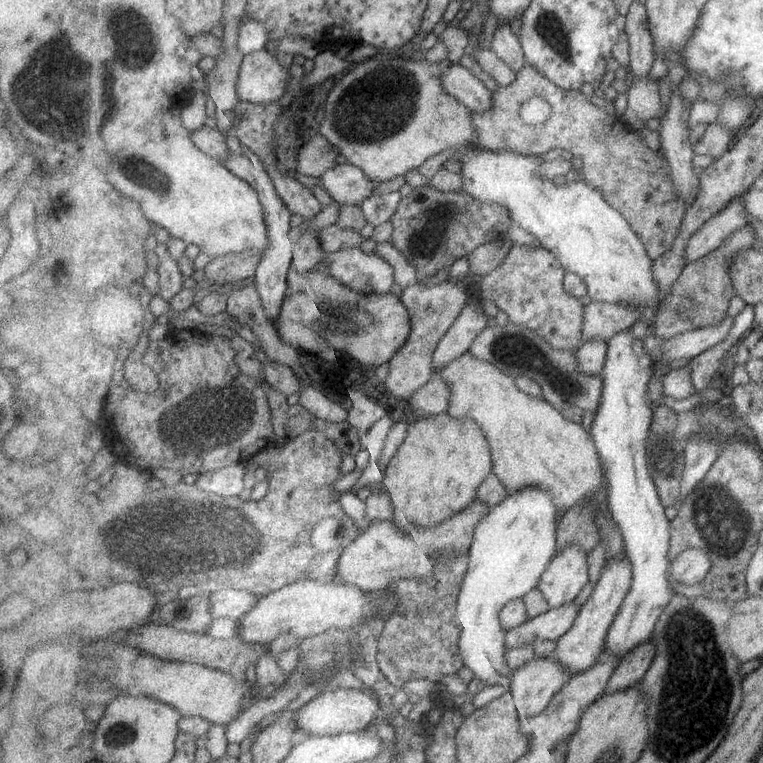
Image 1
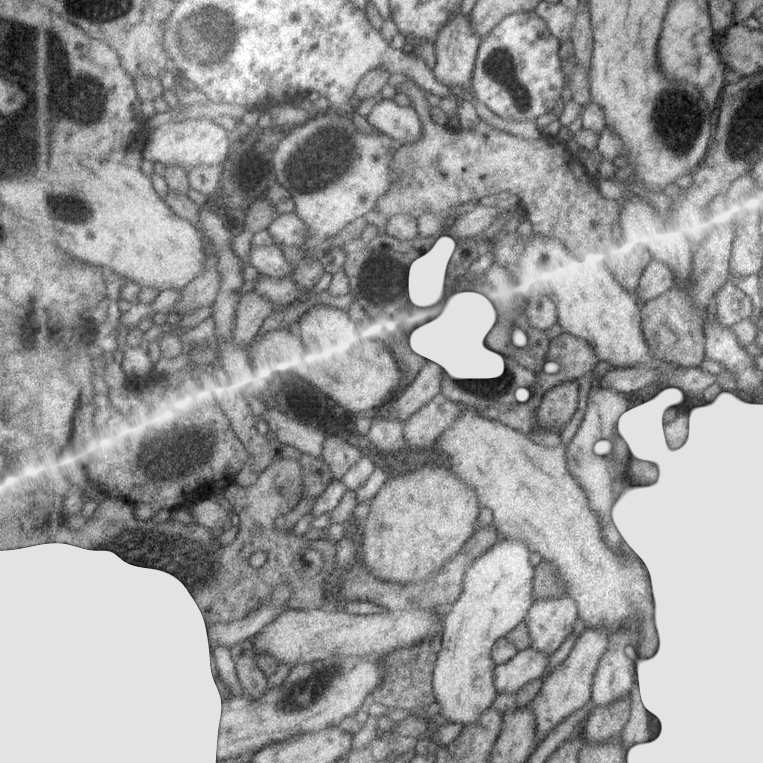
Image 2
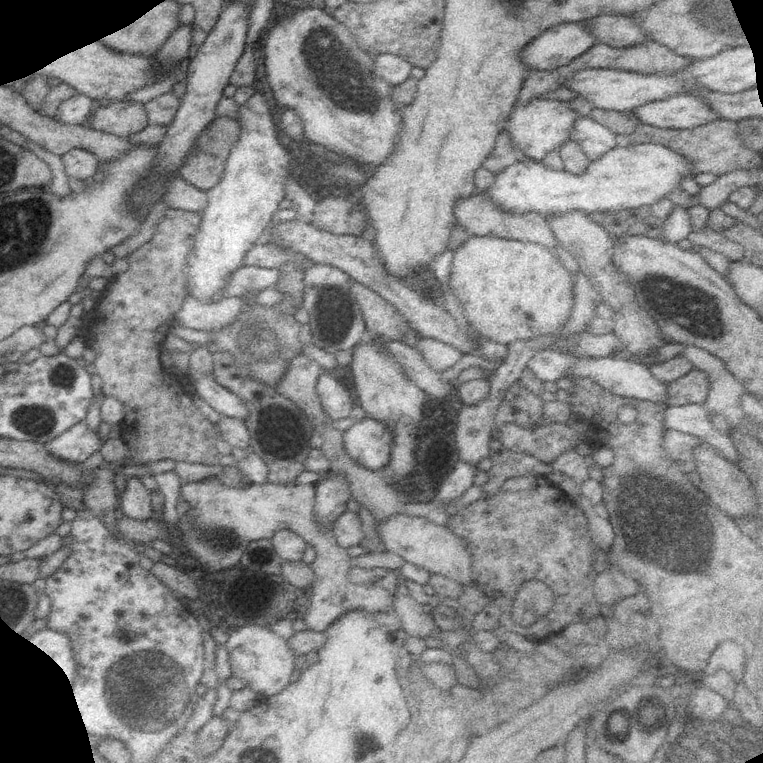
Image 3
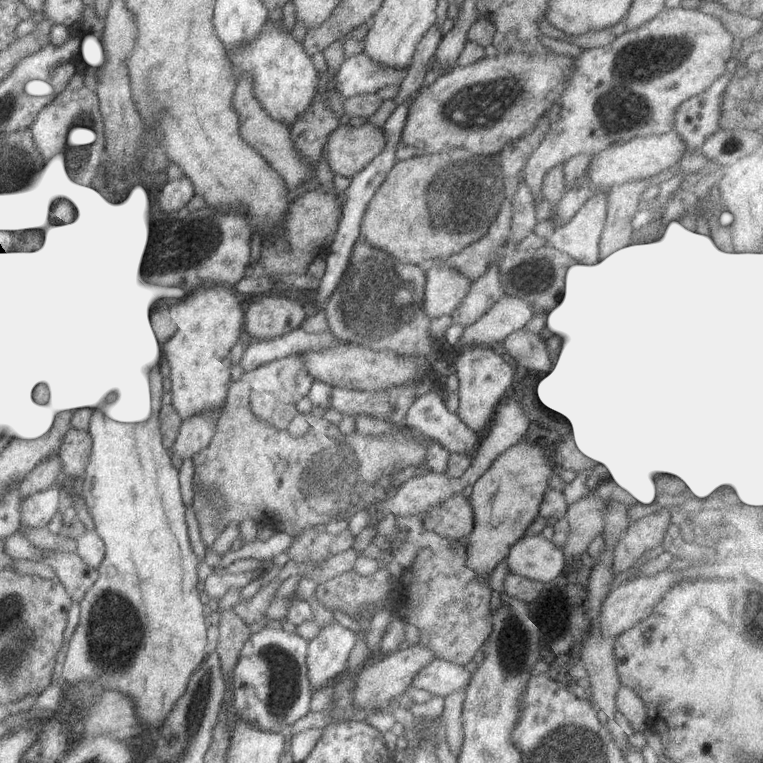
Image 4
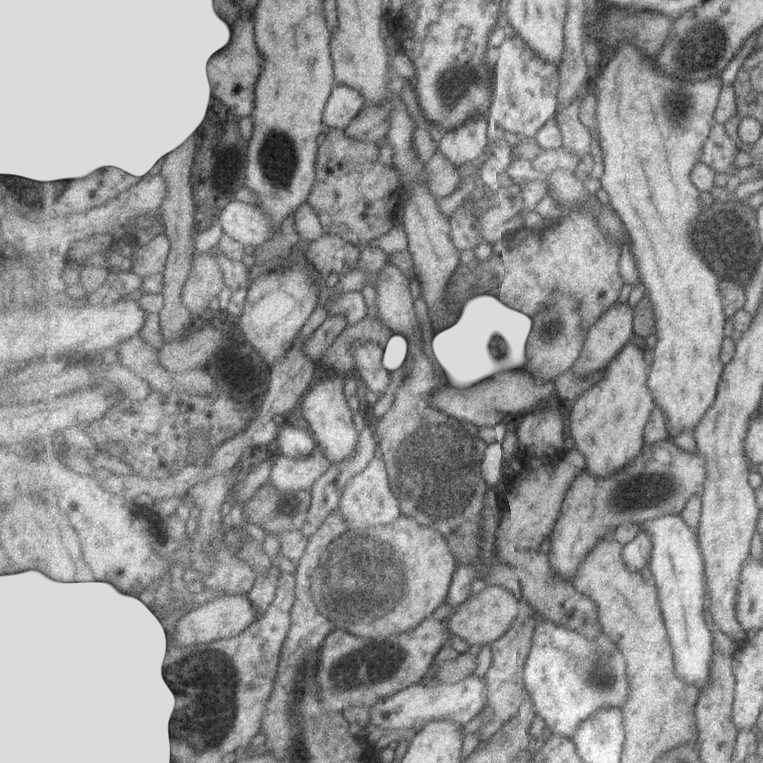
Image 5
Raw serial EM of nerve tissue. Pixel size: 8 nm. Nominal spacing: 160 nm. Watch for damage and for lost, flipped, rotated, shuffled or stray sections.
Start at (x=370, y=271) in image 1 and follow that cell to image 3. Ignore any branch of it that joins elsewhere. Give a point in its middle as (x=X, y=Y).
(x=367, y=440)

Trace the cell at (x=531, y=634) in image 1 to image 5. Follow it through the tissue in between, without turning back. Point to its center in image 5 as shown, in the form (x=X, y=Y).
(x=414, y=708)

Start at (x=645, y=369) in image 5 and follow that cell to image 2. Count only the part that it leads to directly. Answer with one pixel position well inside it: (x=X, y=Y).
(x=591, y=304)

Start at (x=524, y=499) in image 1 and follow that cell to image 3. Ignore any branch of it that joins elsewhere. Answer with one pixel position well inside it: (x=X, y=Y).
(x=631, y=176)

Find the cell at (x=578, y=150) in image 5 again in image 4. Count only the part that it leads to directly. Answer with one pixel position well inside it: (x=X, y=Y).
(x=231, y=632)

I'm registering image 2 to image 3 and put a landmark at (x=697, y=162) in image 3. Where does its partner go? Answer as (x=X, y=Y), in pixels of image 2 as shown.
(x=440, y=759)

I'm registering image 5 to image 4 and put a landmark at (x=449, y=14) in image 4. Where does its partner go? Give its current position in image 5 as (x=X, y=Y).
(x=390, y=761)

